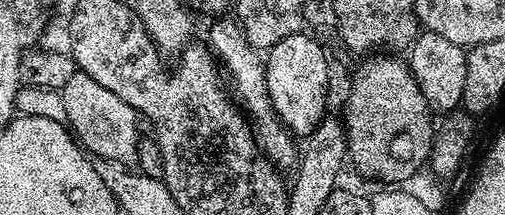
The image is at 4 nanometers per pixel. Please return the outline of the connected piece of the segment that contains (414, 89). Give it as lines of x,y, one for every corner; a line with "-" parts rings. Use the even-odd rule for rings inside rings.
374,53
363,58
362,64
354,71
354,80
350,83
350,96
346,99
346,150
349,162
362,175
370,179
379,179
382,185
402,185
405,179
417,176
422,171
418,165
426,152
429,143
429,131
435,124
432,122
430,106
424,101
424,93
420,93
420,85
410,72
409,62
394,53

